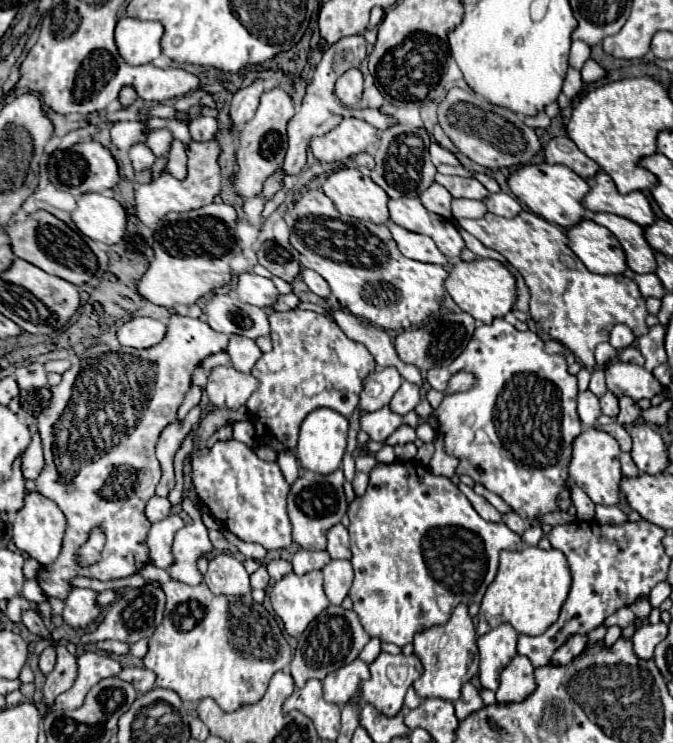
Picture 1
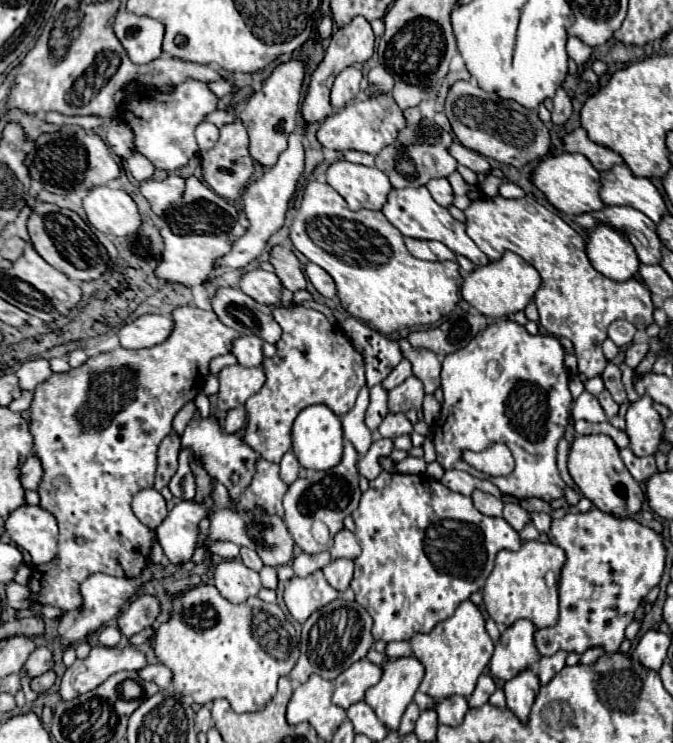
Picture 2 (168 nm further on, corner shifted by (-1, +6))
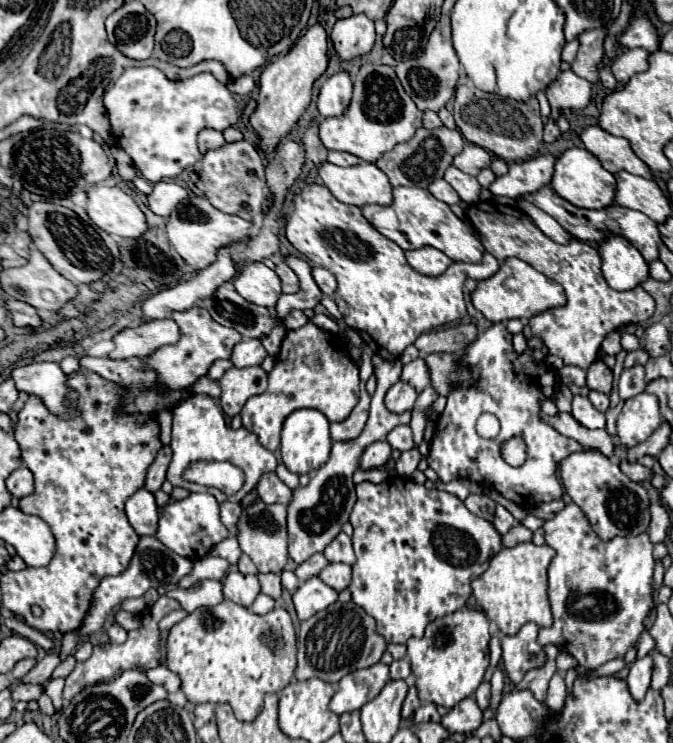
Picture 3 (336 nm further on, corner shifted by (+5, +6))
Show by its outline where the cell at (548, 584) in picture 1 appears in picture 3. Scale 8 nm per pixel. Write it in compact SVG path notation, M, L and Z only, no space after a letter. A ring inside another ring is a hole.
M520 542L514 548L502 548L492 560L488 570L472 580L472 590L476 604L484 610L488 620L492 620L500 632L512 636L526 622L534 622L542 628L552 626L552 612L548 602L548 566L554 558L550 546L536 546L534 542Z

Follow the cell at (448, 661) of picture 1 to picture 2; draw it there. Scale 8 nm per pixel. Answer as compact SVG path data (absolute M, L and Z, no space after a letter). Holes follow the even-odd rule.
M470 600L462 602L448 620L438 622L430 634L416 634L410 640L410 646L414 658L418 658L426 670L418 690L436 700L454 694L468 698L474 692L478 676L484 672L494 652L494 642L486 632L484 616Z

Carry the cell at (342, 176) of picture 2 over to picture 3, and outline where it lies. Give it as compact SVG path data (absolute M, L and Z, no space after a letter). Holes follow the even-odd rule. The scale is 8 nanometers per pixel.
M324 162L320 166L320 178L332 196L344 204L388 206L392 202L392 186L386 174L370 162L348 168Z

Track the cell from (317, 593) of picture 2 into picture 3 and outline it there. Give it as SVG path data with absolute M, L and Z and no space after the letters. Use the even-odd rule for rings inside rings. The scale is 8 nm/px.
M312 576L306 582L302 582L298 590L292 594L292 602L300 620L308 620L310 616L328 608L336 600L338 600L338 592L326 586L318 576Z

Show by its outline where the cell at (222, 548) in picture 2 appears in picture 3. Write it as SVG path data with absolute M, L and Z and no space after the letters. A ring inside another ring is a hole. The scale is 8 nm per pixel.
M226 538L226 540L222 540L220 544L216 544L216 546L210 550L210 554L212 554L212 556L220 556L220 558L228 560L228 562L234 566L234 564L238 562L238 558L240 558L242 550L240 550L240 546L238 546L236 538Z

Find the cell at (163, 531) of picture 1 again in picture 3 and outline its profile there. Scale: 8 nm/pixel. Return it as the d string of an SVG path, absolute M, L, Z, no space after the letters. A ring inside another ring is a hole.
M202 492L202 494L190 494L184 500L174 500L168 506L164 506L156 538L172 552L198 560L204 558L214 544L228 538L228 530L220 520L220 506L216 498L208 492Z

